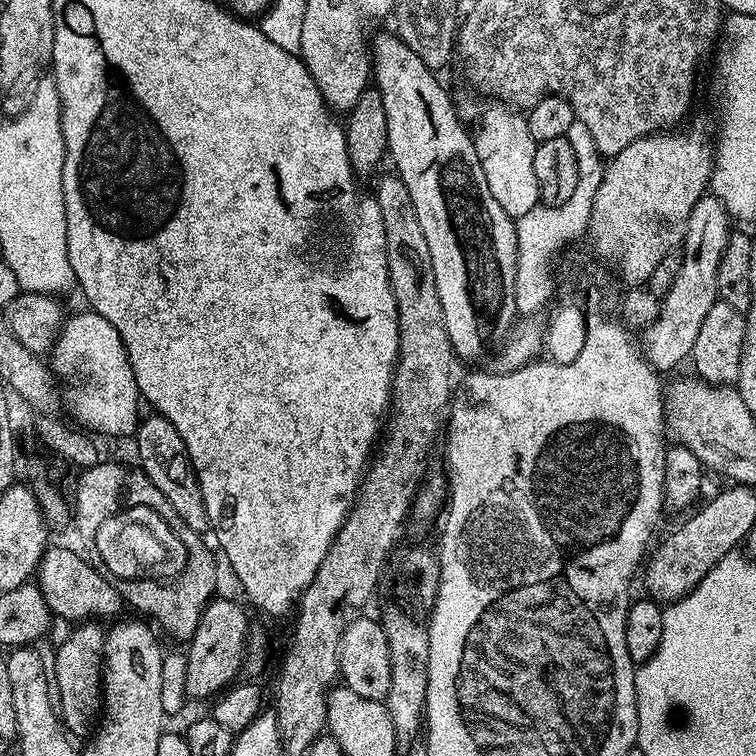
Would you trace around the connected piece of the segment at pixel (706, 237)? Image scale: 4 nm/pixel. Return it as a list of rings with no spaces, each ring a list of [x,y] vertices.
[[[711,194],[701,196],[698,202],[694,202],[694,210],[690,210],[678,278],[674,278],[674,286],[661,299],[658,318],[654,318],[654,322],[650,322],[642,332],[642,351],[653,368],[661,374],[667,374],[671,368],[678,367],[683,360],[685,363],[691,357],[694,342],[698,339],[698,329],[702,327],[710,306],[716,304],[718,262],[722,262],[722,254],[730,235],[728,223],[730,217],[726,206]]]

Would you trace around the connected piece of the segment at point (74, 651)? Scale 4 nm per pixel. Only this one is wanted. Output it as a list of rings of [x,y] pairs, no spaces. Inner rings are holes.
[[[84,622],[57,647],[52,674],[58,714],[65,731],[75,739],[89,737],[98,722],[103,705],[103,663],[105,631],[94,622]]]

